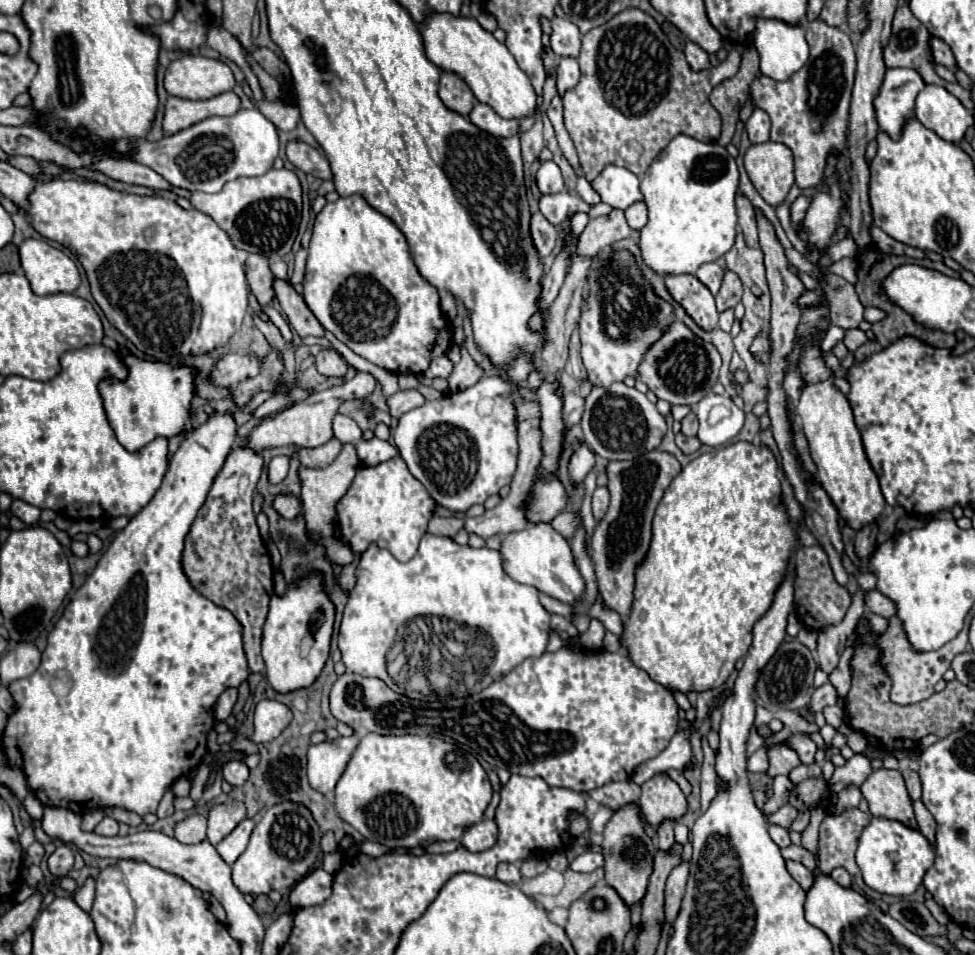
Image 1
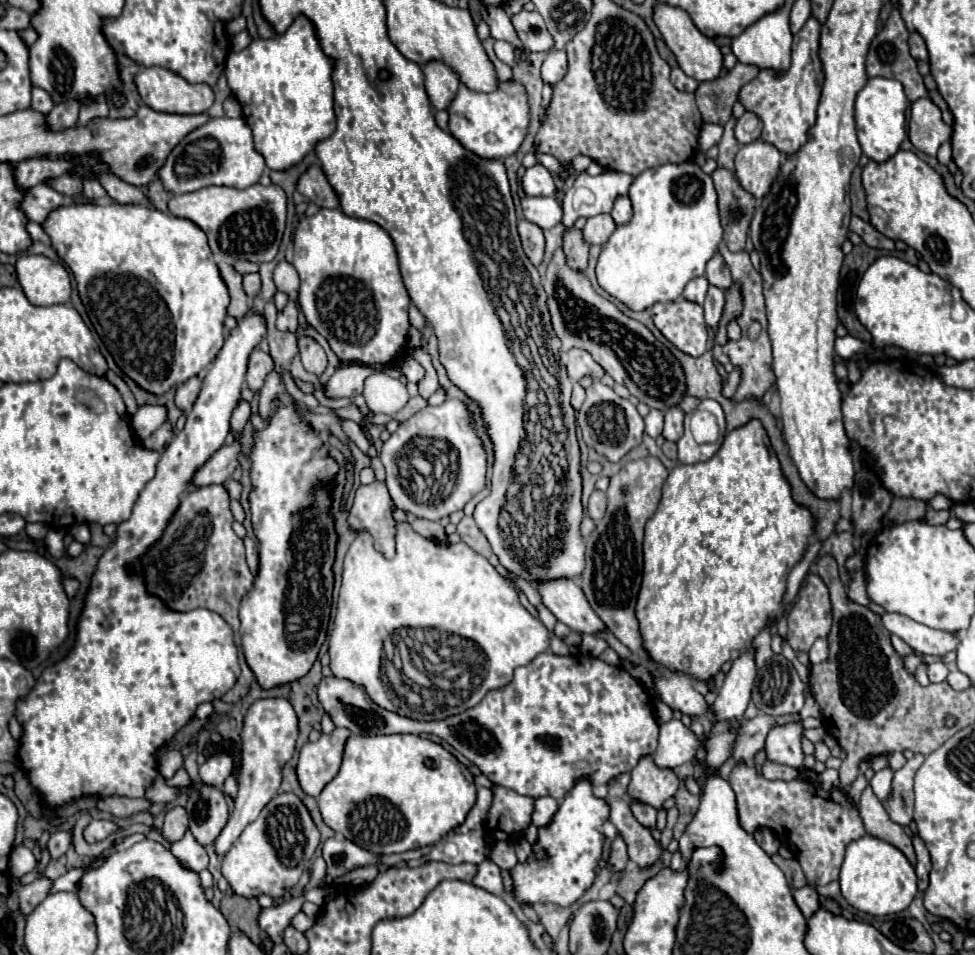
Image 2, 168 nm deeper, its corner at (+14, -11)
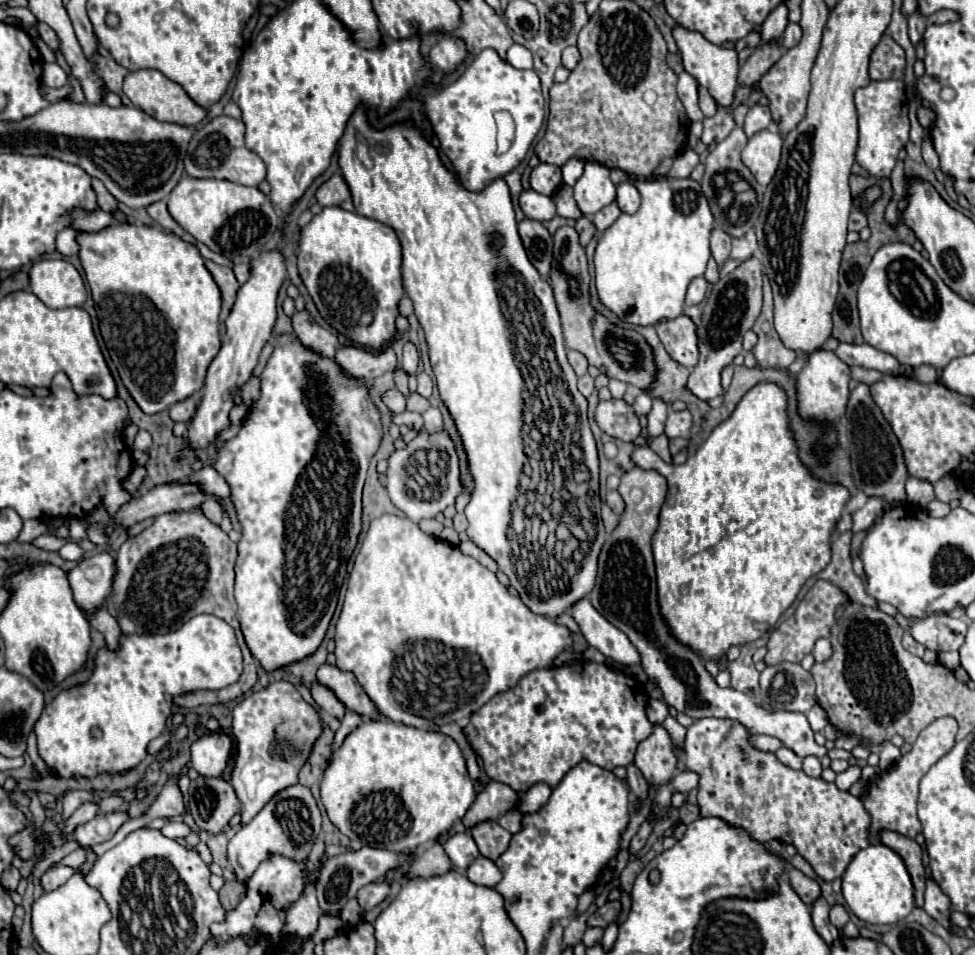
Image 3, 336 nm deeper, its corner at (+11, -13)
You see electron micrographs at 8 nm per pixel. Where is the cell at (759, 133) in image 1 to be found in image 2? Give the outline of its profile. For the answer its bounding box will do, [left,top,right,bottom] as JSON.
[736,112,762,146]

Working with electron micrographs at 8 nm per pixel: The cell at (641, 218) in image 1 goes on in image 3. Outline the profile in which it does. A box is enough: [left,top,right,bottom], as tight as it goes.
[617,182,641,214]

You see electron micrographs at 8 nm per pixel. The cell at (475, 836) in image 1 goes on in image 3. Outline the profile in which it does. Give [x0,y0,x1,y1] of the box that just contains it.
[445,834,479,870]

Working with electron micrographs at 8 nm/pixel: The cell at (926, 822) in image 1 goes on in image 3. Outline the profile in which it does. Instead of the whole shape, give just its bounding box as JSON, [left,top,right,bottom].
[923,880,951,928]

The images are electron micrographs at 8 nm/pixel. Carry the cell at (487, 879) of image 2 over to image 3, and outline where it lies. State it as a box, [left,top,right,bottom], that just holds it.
[467,856,501,888]

